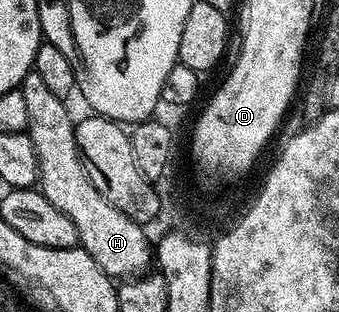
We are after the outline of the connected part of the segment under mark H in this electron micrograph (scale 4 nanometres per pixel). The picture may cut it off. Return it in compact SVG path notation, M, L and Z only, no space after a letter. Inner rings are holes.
M31 70L17 90L25 97L29 121L25 134L33 141L35 156L39 162L38 190L42 191L49 202L57 205L73 225L77 225L79 246L106 275L116 281L126 281L138 277L148 270L153 263L153 243L147 240L144 224L130 219L121 209L109 205L97 189L93 189L93 181L89 181L87 167L79 154L79 146L75 140L76 120L67 112L64 96L49 93L45 81L37 77Z

